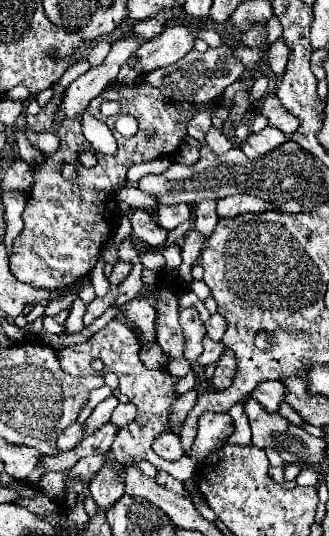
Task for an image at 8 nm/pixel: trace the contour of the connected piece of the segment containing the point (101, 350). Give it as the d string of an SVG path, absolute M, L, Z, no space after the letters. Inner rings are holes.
M109 321L101 331L97 331L87 343L83 345L71 345L71 347L57 347L57 357L61 361L61 367L71 373L71 375L77 375L77 377L83 377L83 375L105 375L105 373L115 373L119 378L119 391L121 394L127 395L129 401L137 407L137 417L125 425L123 429L119 429L115 441L113 441L113 447L111 451L107 453L107 461L105 465L101 467L101 471L97 471L97 475L93 475L91 479L91 495L95 499L95 503L101 507L101 509L109 509L117 499L123 497L125 493L125 481L119 477L119 473L115 471L117 467L129 467L129 465L135 465L137 459L145 459L149 461L155 469L161 469L161 471L167 471L171 473L175 479L179 481L187 481L193 473L195 473L195 463L191 459L179 459L175 463L171 461L165 461L161 459L159 455L155 455L153 451L153 441L169 431L169 413L171 413L171 405L177 401L177 393L175 393L175 385L177 385L177 377L171 375L167 369L147 369L141 359L139 359L139 341L135 337L135 333L119 323L119 321ZM93 359L101 359L105 363L105 367L97 373L93 371L91 367L91 361Z

